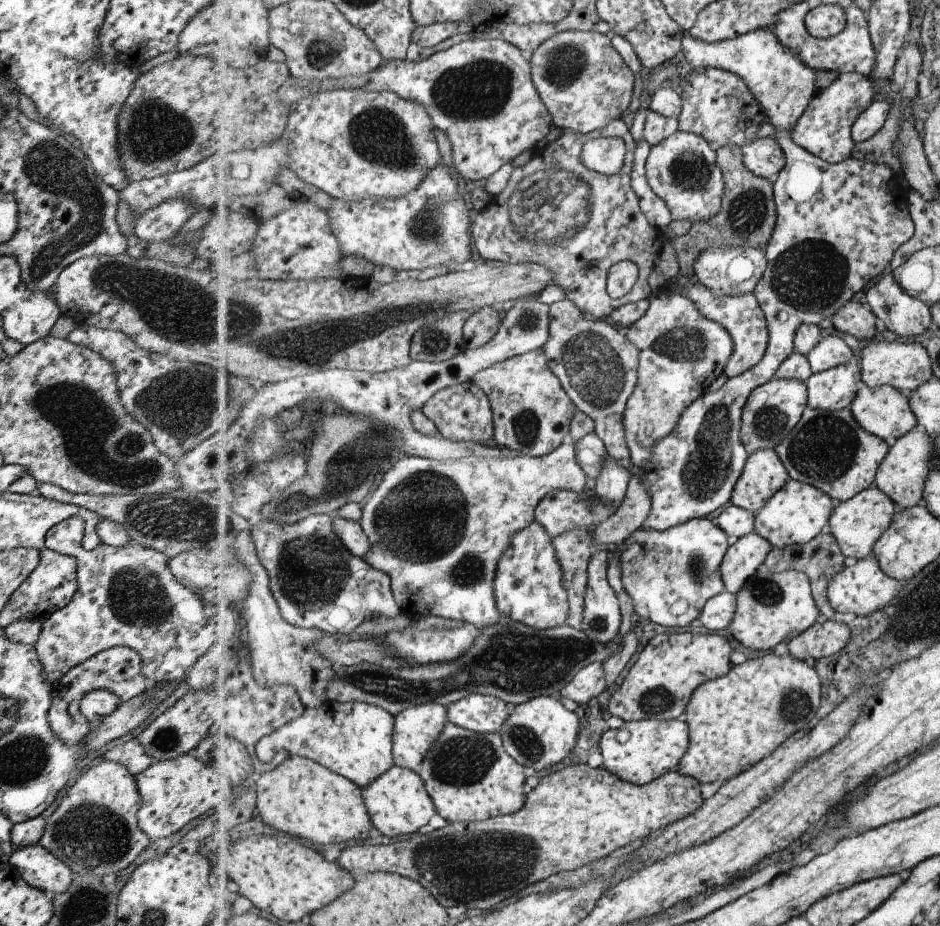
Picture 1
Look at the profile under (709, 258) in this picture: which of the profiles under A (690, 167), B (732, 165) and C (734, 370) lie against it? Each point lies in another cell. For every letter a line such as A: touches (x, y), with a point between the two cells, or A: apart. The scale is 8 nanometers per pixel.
A: apart
B: touches (718, 247)
C: touches (725, 294)

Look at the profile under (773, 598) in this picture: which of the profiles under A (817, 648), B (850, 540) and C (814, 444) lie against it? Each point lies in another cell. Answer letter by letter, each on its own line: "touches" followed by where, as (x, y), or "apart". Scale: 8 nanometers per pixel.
A: touches (800, 633)
B: apart
C: apart

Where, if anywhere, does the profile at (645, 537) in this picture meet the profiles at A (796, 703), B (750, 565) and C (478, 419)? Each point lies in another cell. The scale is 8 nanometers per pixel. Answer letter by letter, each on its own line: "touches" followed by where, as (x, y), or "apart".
A: apart
B: touches (721, 571)
C: apart

